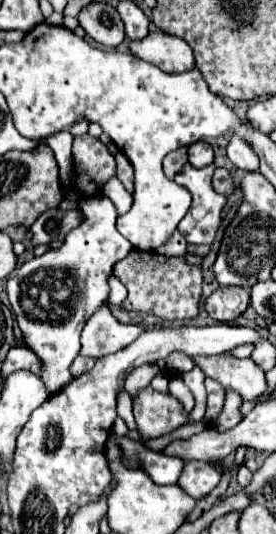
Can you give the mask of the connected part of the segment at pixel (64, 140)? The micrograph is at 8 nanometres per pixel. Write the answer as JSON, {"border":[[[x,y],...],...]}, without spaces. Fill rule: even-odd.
{"border":[[[63,130],[63,132],[57,132],[57,134],[41,140],[41,142],[49,144],[51,150],[55,152],[57,164],[61,166],[61,184],[69,192],[71,190],[71,144],[73,144],[73,136],[67,130]]]}

